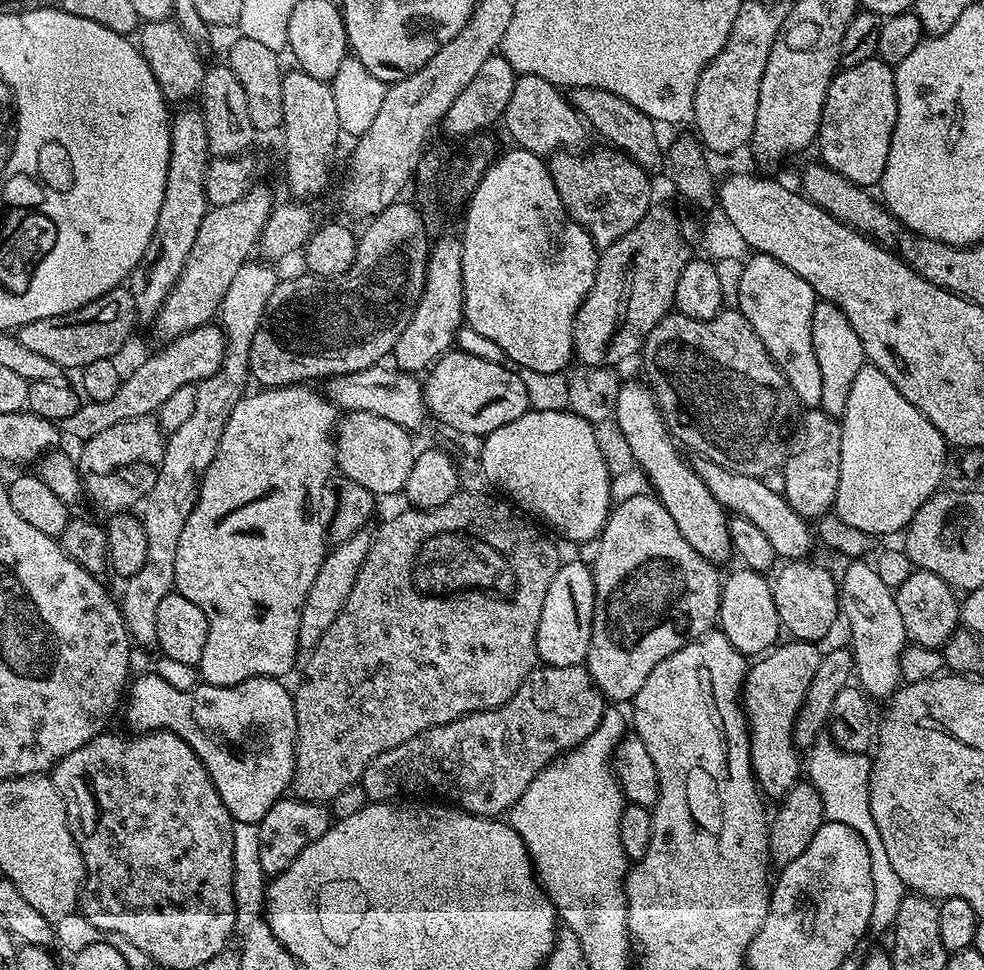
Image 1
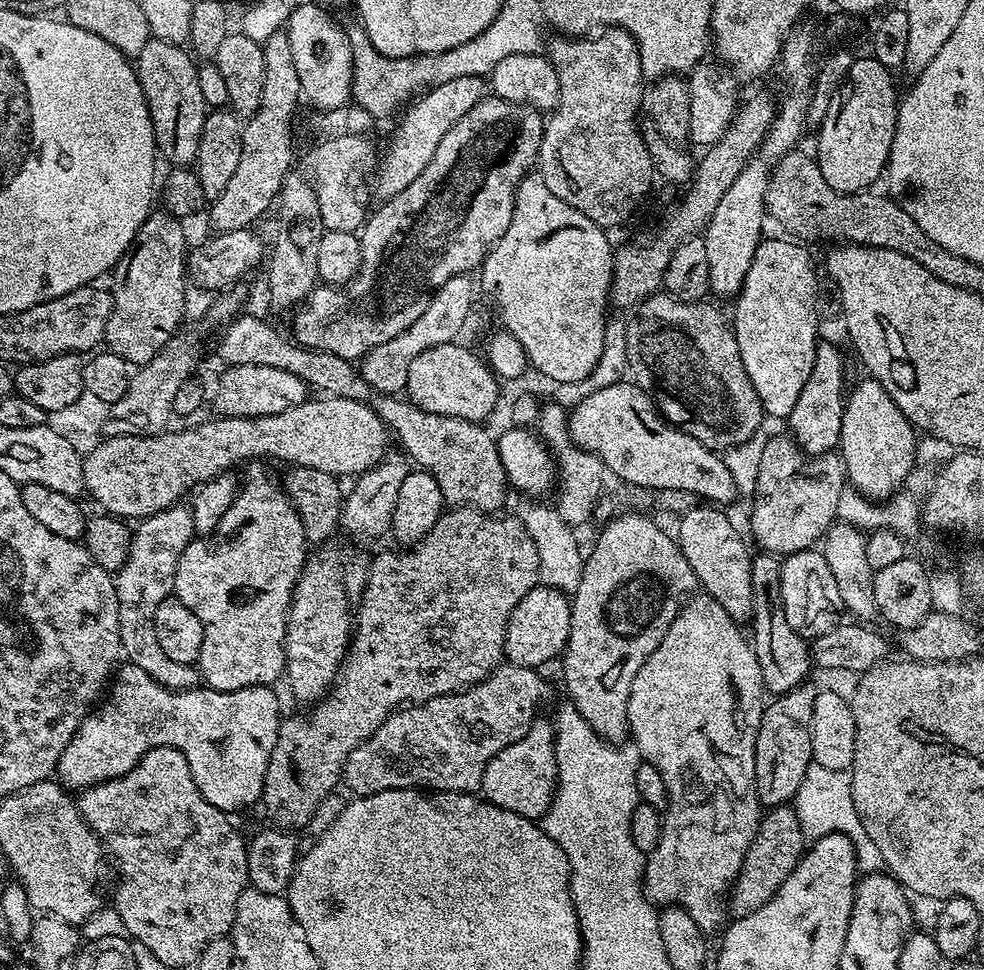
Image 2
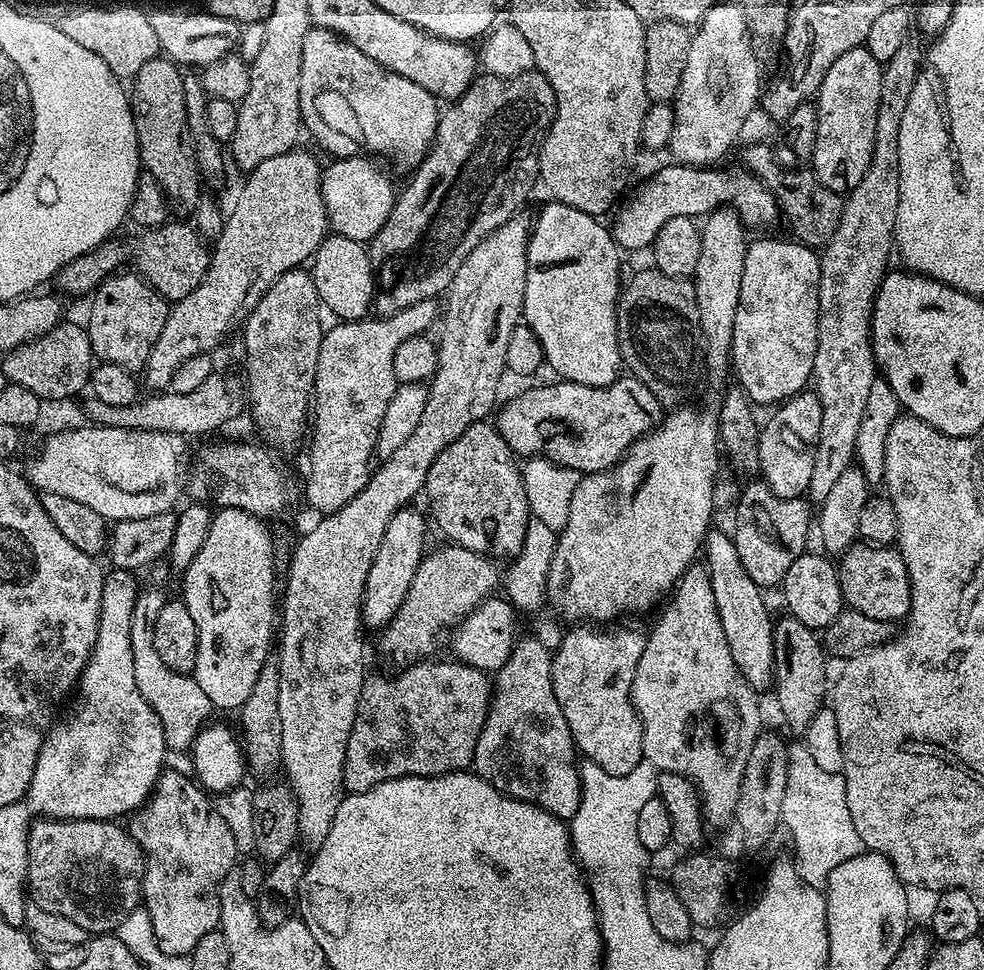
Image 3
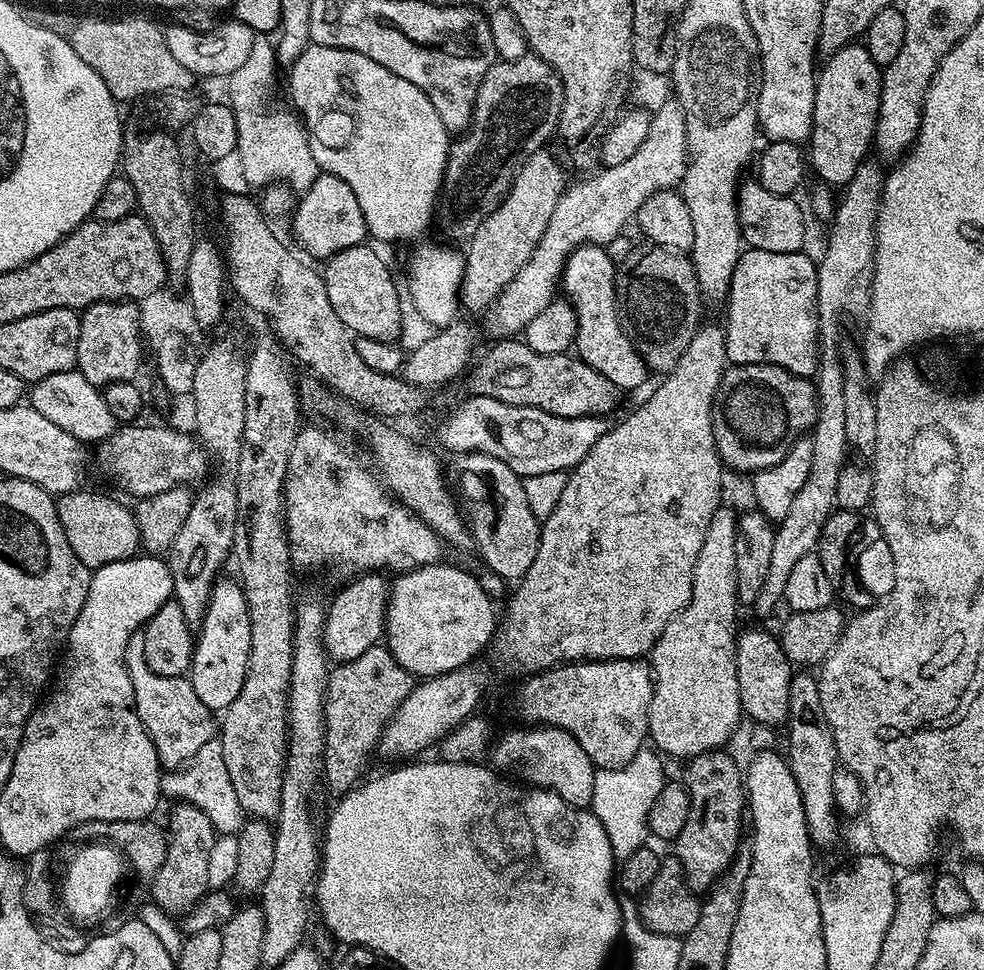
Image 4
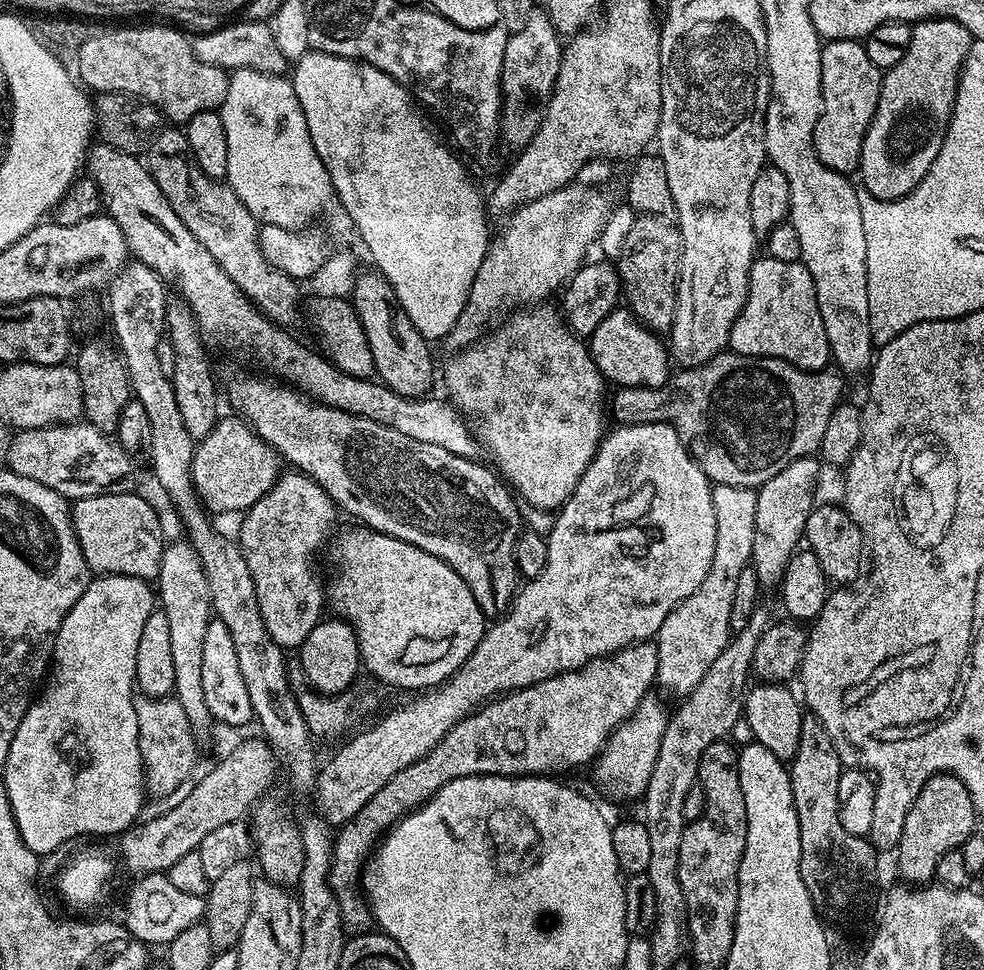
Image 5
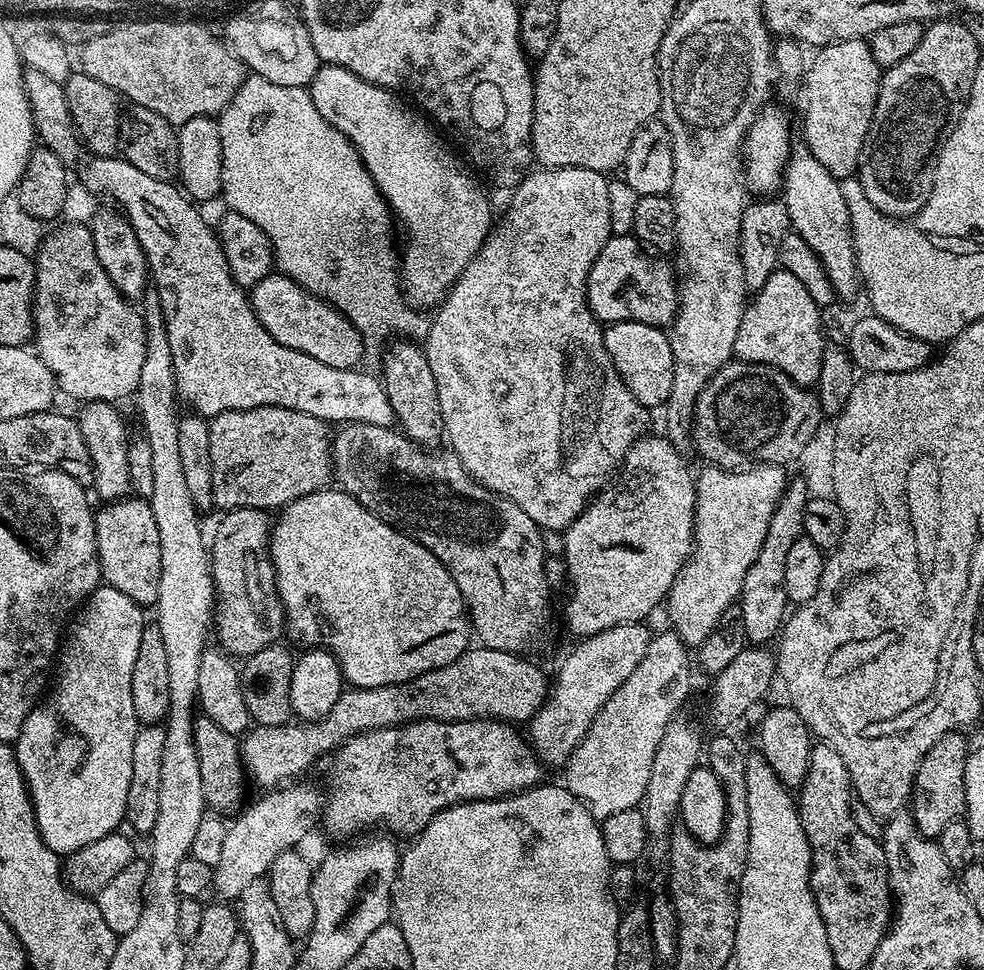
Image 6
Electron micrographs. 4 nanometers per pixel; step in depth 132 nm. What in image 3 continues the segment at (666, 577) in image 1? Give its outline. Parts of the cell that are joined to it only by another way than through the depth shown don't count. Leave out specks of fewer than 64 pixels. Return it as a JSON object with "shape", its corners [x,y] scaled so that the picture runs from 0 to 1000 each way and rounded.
{"shape":[[[610,645],[578,647],[561,677],[561,702],[581,764],[593,784],[603,784],[625,800],[640,798],[654,782],[650,738],[642,727],[642,704],[648,678],[652,678],[655,653],[642,647],[623,652],[613,652]]]}

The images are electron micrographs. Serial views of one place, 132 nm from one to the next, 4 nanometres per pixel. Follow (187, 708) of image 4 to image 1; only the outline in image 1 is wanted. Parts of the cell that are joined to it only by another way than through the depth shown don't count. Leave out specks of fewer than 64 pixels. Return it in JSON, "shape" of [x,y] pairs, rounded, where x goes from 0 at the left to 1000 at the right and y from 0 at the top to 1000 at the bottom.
{"shape":[[[268,270],[263,271],[247,272],[242,282],[238,282],[238,291],[234,291],[233,297],[230,298],[230,307],[226,307],[222,323],[222,335],[228,342],[228,368],[224,380],[213,386],[213,390],[198,397],[197,423],[194,424],[193,431],[170,451],[161,493],[144,516],[148,577],[144,579],[144,586],[138,592],[125,599],[126,611],[120,614],[120,622],[126,644],[130,646],[131,657],[146,670],[158,665],[161,624],[165,622],[165,616],[169,616],[171,610],[176,609],[179,600],[177,575],[181,555],[185,555],[185,542],[189,542],[189,534],[199,521],[203,493],[222,464],[226,443],[238,419],[250,407],[251,400],[248,399],[254,396],[254,353],[258,353],[258,340],[262,340],[266,332],[270,311],[283,288],[283,281],[276,277],[279,275]]]}

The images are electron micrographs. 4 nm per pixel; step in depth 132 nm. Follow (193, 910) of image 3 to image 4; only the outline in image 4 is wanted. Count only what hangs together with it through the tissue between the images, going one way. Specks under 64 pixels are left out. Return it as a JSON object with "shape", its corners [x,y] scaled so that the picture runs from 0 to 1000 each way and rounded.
{"shape":[[[196,839],[188,845],[183,845],[176,852],[175,858],[170,859],[171,875],[169,885],[161,897],[161,901],[154,907],[152,916],[153,927],[167,940],[194,941],[203,928],[212,919],[211,906],[213,893],[213,876],[217,876],[217,868],[221,864],[221,856],[214,849],[213,843],[206,839]]]}

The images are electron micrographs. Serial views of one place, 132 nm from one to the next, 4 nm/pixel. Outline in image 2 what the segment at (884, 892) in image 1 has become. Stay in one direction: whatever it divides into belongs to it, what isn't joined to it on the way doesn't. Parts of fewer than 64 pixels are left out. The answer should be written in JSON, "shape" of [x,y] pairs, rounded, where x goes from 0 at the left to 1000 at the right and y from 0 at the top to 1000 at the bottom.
{"shape":[[[831,788],[820,792],[819,801],[812,810],[811,819],[805,826],[805,832],[811,839],[812,851],[818,865],[828,868],[837,862],[855,858],[867,865],[870,871],[871,898],[877,902],[893,900],[898,895],[898,886],[888,868],[880,866],[878,854],[868,835],[866,799],[863,795],[846,795]]]}

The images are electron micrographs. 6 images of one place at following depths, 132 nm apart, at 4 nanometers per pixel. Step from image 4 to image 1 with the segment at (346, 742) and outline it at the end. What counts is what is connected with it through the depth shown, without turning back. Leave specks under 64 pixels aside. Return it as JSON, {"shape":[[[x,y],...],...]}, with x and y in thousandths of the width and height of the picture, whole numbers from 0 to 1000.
{"shape":[[[584,685],[583,687],[575,687],[574,689],[546,687],[541,690],[539,696],[530,703],[530,707],[526,707],[526,711],[523,715],[520,716],[510,729],[499,730],[493,734],[479,734],[478,737],[465,740],[461,744],[442,746],[440,751],[434,751],[433,754],[427,755],[421,761],[409,765],[409,769],[400,769],[388,777],[384,777],[384,781],[377,784],[372,790],[370,797],[366,799],[365,808],[371,812],[374,824],[378,827],[398,827],[403,823],[410,822],[407,821],[410,816],[436,816],[436,819],[439,820],[436,822],[450,823],[456,830],[462,831],[473,837],[480,837],[483,841],[508,843],[515,838],[516,834],[522,831],[522,827],[526,827],[526,823],[530,823],[530,819],[541,809],[545,799],[547,799],[559,785],[579,774],[580,771],[587,770],[591,764],[596,761],[600,761],[600,757],[604,757],[604,753],[612,744],[615,733],[616,719],[608,711],[608,707],[602,701],[602,697],[593,685]]]}

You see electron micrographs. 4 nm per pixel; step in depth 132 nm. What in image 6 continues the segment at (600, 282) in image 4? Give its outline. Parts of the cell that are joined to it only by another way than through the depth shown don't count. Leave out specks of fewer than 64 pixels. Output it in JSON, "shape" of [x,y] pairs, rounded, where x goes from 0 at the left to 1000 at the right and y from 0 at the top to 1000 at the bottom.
{"shape":[[[633,330],[614,338],[616,365],[628,381],[632,394],[648,410],[653,421],[674,422],[681,410],[681,398],[685,398],[685,365],[681,361],[680,343],[657,332]]]}

